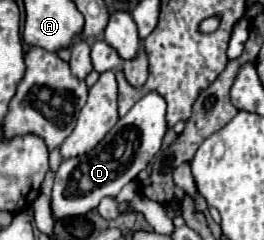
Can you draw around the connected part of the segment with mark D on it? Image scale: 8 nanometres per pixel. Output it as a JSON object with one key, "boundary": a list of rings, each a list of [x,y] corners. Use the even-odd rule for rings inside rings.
{"boundary":[[[149,91],[143,95],[125,117],[119,117],[115,127],[103,137],[103,141],[87,155],[65,159],[55,175],[51,205],[53,217],[73,217],[89,213],[99,205],[103,197],[117,197],[117,193],[133,181],[143,169],[147,169],[149,161],[159,153],[163,137],[167,133],[165,119],[167,103],[157,91]]]}

